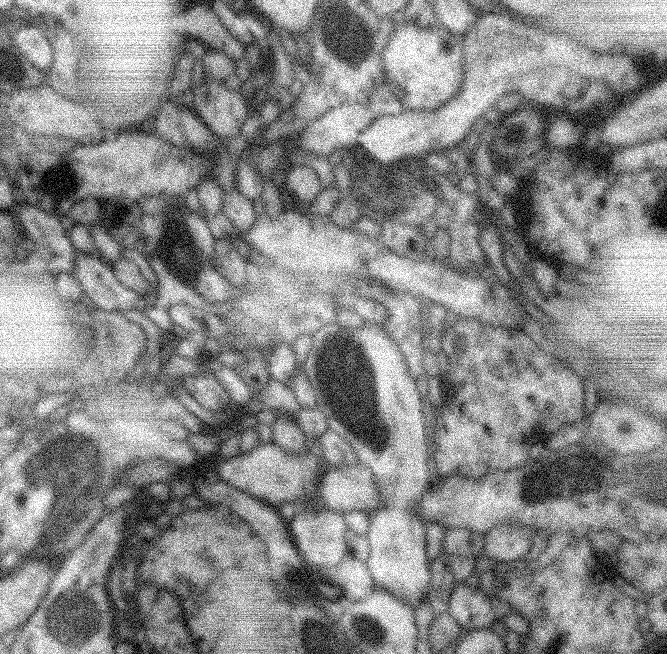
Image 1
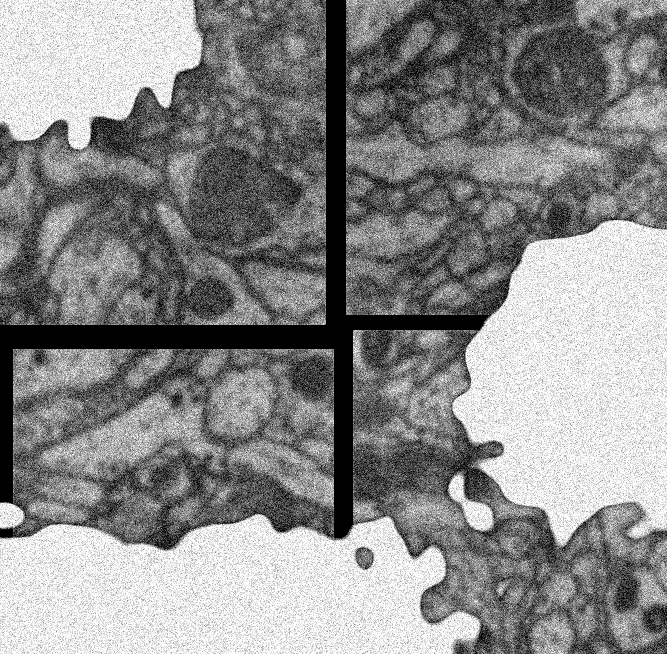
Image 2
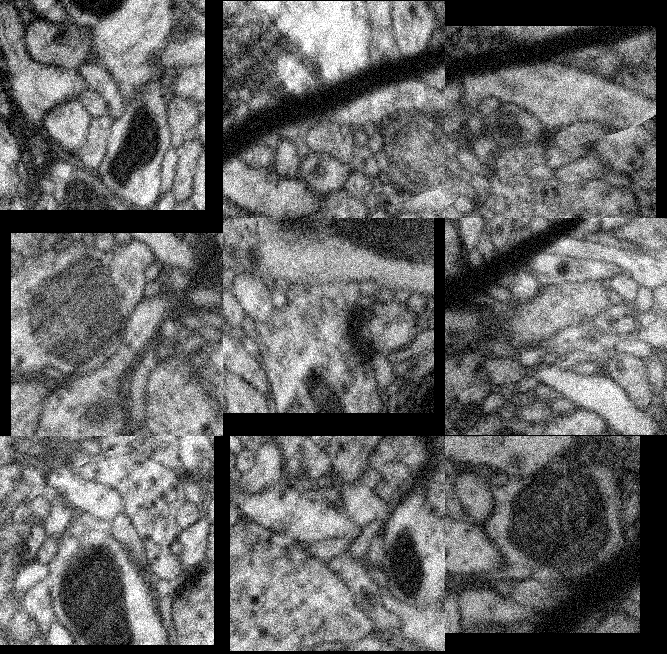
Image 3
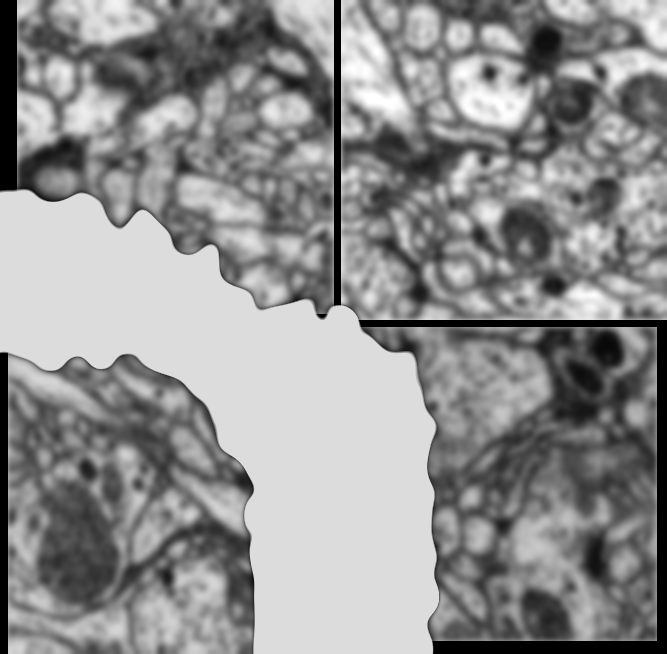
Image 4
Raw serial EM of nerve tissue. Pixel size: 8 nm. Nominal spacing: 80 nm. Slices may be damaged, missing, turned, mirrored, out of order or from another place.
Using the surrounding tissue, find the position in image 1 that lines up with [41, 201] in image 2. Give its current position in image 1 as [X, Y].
[283, 505]

